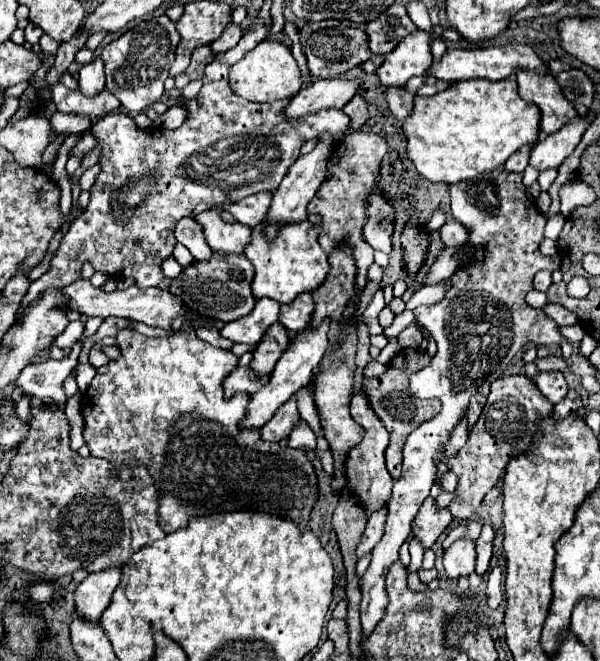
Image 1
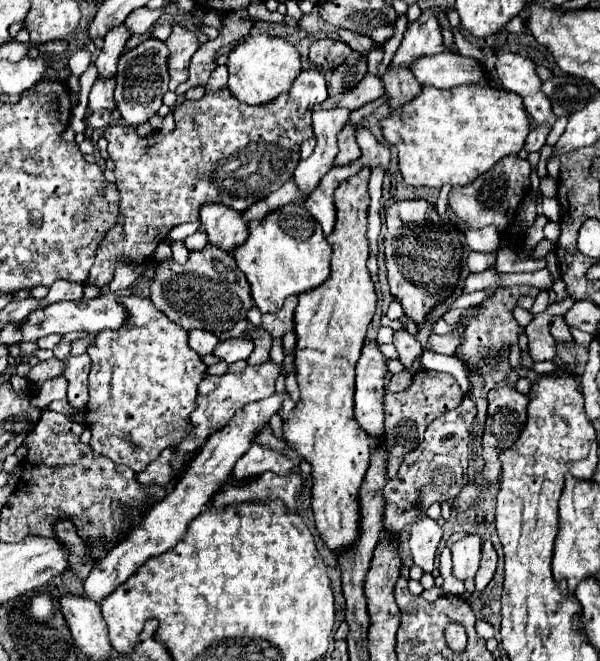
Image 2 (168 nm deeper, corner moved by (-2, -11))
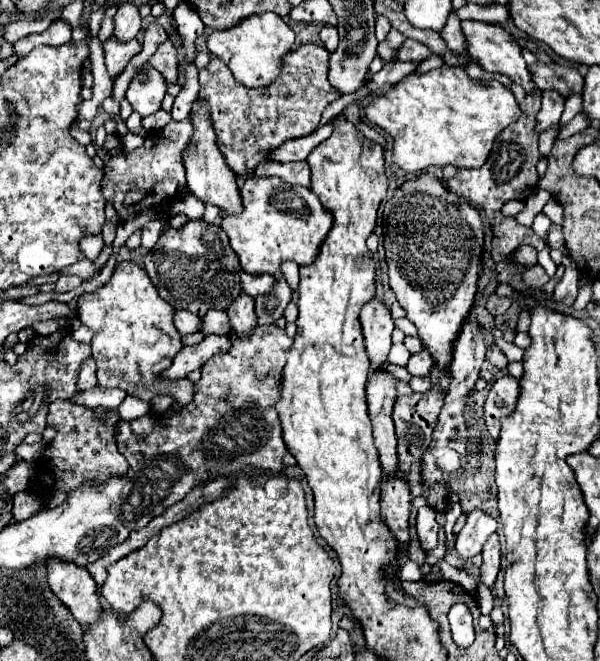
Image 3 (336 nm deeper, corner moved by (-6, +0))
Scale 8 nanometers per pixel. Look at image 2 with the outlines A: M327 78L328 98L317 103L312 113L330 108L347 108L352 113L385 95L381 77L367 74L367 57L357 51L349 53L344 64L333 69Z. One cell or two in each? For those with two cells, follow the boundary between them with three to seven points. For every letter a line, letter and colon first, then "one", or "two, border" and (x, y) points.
A: two, border (367, 74), (354, 86), (341, 93), (329, 95)

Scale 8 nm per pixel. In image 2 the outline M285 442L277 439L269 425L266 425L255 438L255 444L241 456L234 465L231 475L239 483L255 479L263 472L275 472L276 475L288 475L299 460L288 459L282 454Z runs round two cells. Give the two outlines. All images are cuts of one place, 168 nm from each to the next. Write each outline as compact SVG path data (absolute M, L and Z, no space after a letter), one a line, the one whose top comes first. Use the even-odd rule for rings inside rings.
M266 425L257 433L255 443L261 444L267 448L273 448L273 451L278 451L278 453L282 453L285 447L285 442L275 437L269 425Z
M255 443L238 459L231 475L239 483L245 483L247 479L255 479L267 471L288 475L296 465L299 465L299 460L288 459L284 454L273 451L273 448Z

